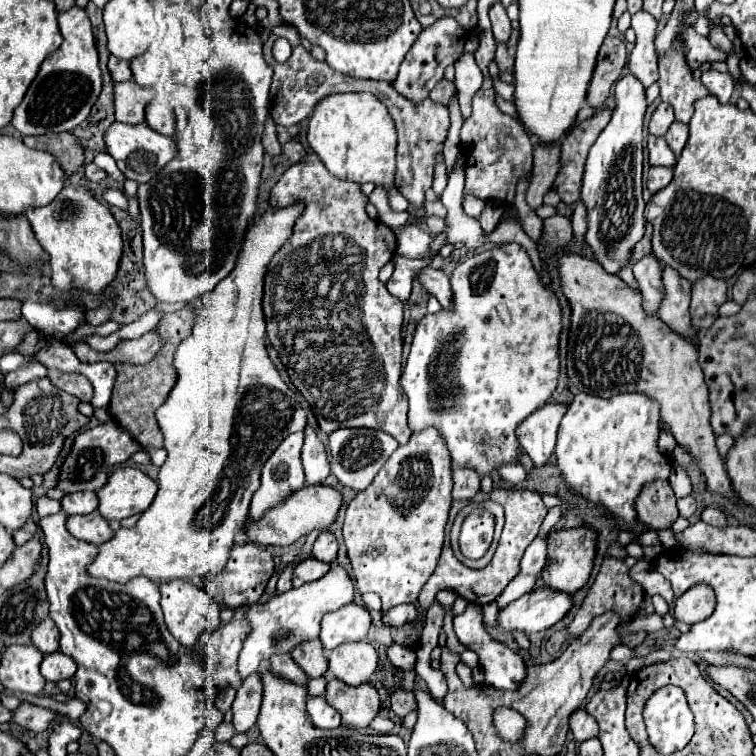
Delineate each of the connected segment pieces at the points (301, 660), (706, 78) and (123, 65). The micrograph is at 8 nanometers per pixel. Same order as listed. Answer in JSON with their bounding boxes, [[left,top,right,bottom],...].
[[290,641,328,679],[702,71,734,103],[108,55,132,81]]

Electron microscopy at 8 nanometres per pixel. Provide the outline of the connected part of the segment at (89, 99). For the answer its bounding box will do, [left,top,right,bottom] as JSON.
[12,7,102,135]

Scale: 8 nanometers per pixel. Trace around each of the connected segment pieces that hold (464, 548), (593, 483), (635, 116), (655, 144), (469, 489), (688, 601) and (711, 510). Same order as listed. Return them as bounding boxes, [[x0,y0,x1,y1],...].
[[460,509,494,559],[556,393,672,529],[582,71,646,273],[648,135,676,167],[452,469,480,501],[674,585,714,625],[702,507,728,527]]

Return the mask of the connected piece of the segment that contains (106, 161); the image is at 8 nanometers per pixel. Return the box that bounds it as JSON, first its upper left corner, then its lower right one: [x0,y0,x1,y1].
[94,153,124,181]

